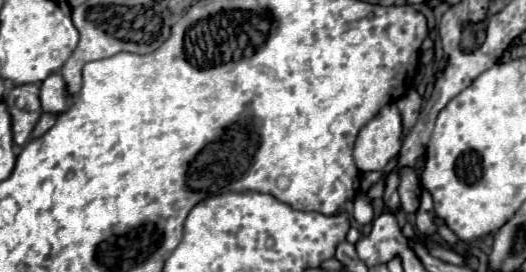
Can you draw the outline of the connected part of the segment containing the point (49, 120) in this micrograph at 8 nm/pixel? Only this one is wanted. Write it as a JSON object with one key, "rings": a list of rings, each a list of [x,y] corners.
{"rings":[[[49,112],[41,114],[41,118],[39,118],[39,122],[37,122],[37,126],[35,126],[31,138],[39,138],[39,136],[43,136],[43,134],[55,124],[55,118],[57,118],[57,116],[55,116],[55,114],[49,114]]]}

